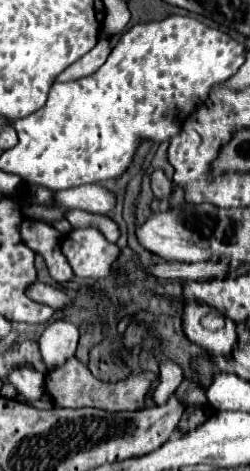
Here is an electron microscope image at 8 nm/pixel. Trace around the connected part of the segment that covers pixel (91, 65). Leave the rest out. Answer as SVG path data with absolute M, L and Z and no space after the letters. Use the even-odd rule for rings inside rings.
M99 41L95 45L95 49L91 49L83 59L75 61L71 67L67 67L65 71L57 75L55 82L74 81L79 77L87 77L87 75L95 73L105 63L105 59L109 57L109 51L111 51L109 41Z

